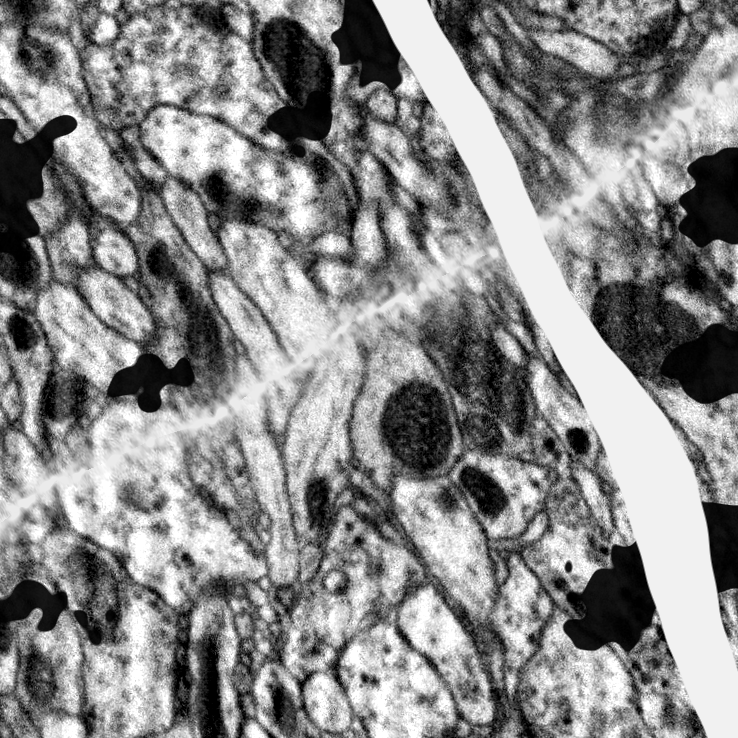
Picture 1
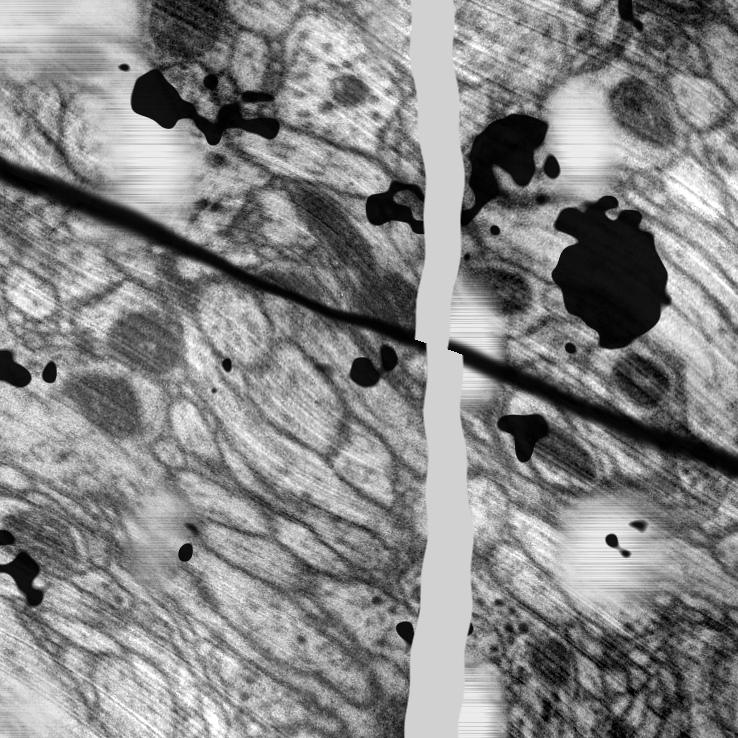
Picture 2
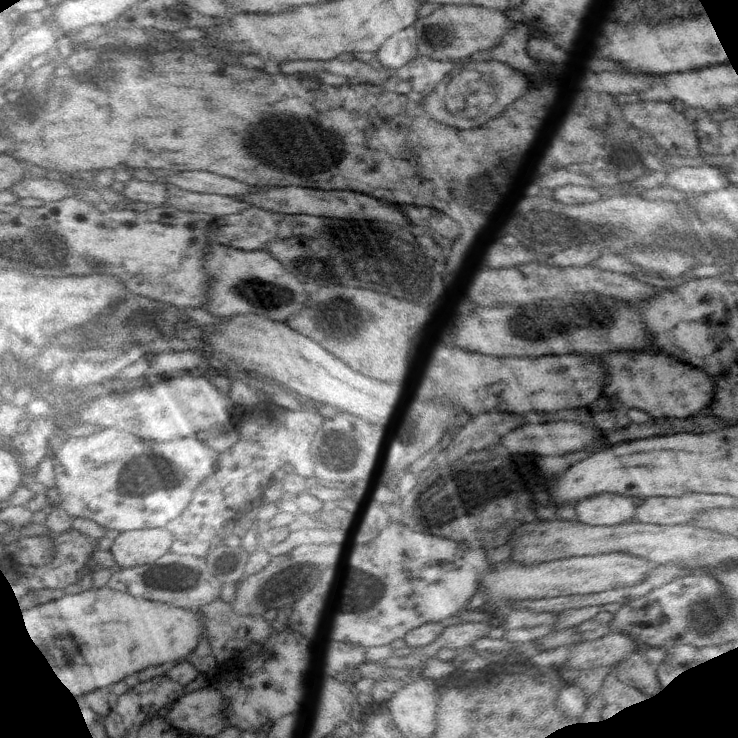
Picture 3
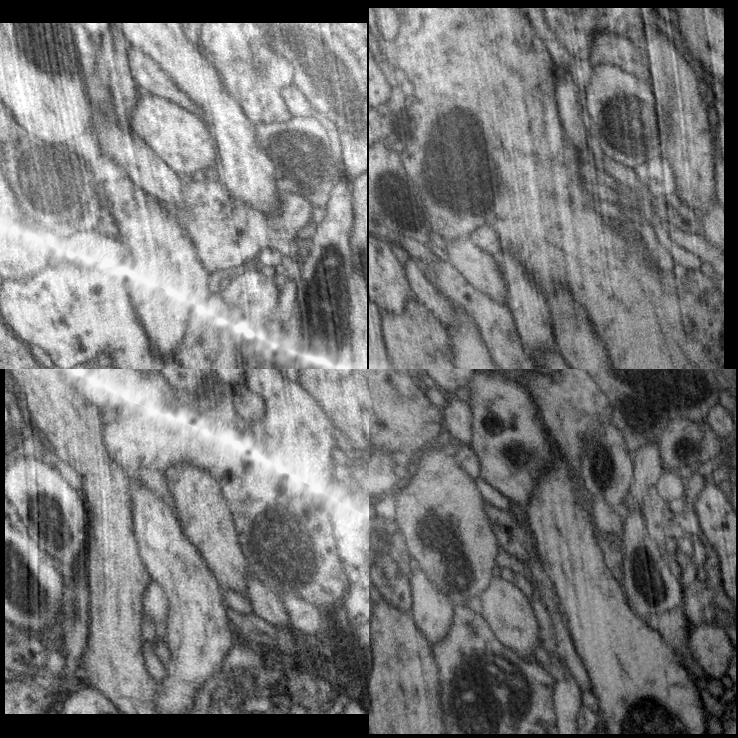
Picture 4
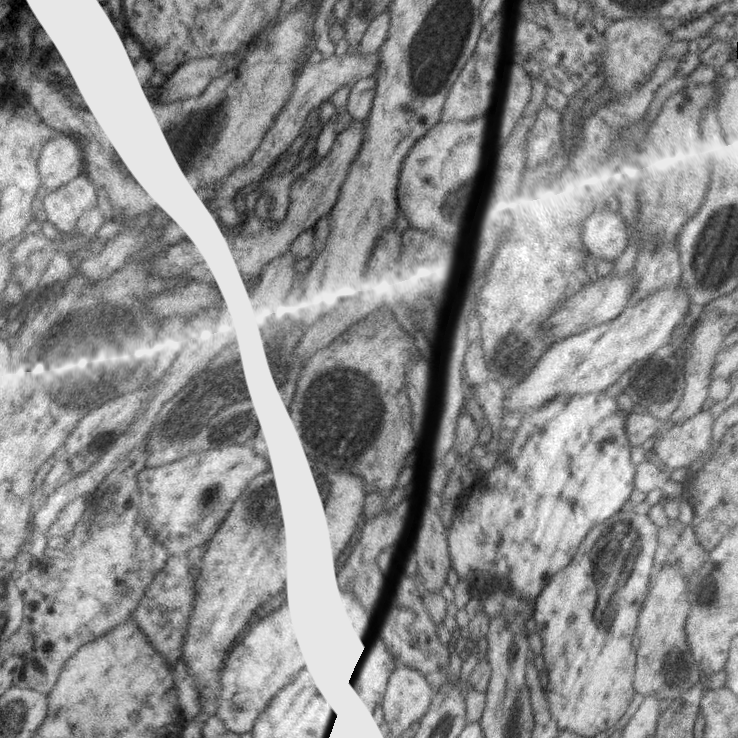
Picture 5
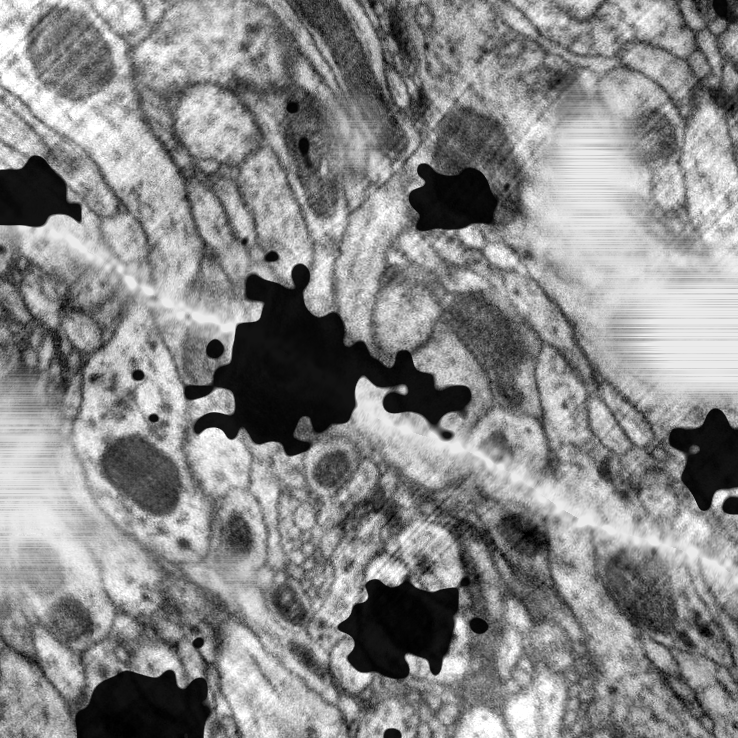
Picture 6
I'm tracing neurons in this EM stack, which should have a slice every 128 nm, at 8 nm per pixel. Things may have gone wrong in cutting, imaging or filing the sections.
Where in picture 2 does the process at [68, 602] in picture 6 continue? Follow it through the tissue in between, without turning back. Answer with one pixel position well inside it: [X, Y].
[620, 110]

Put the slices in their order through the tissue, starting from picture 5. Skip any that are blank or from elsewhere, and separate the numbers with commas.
5, 1, 3, 6, 4, 2

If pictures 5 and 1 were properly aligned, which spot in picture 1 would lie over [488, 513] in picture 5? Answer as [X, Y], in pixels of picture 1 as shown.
[220, 537]

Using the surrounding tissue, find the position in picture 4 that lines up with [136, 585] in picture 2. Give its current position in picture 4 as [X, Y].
[647, 198]

